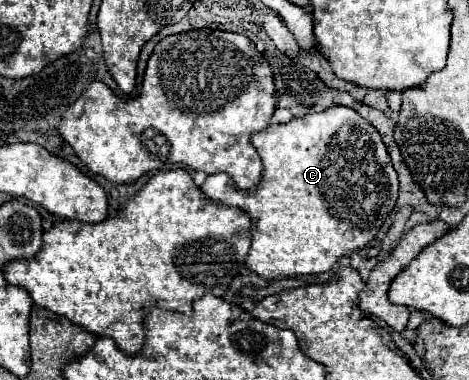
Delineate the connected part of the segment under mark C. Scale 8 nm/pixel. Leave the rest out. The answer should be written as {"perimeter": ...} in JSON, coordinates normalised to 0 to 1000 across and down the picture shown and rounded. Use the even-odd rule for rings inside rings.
{"perimeter":[[[712,276],[687,297],[665,297],[618,324],[576,329],[537,355],[537,382],[559,413],[563,466],[542,503],[516,503],[482,455],[443,461],[426,492],[448,524],[520,550],[537,571],[537,645],[525,697],[563,734],[627,724],[682,724],[738,666],[776,655],[797,634],[806,603],[836,561],[849,524],[849,455],[814,376],[810,350],[755,287]],[[721,534],[729,550],[716,550]]]}

